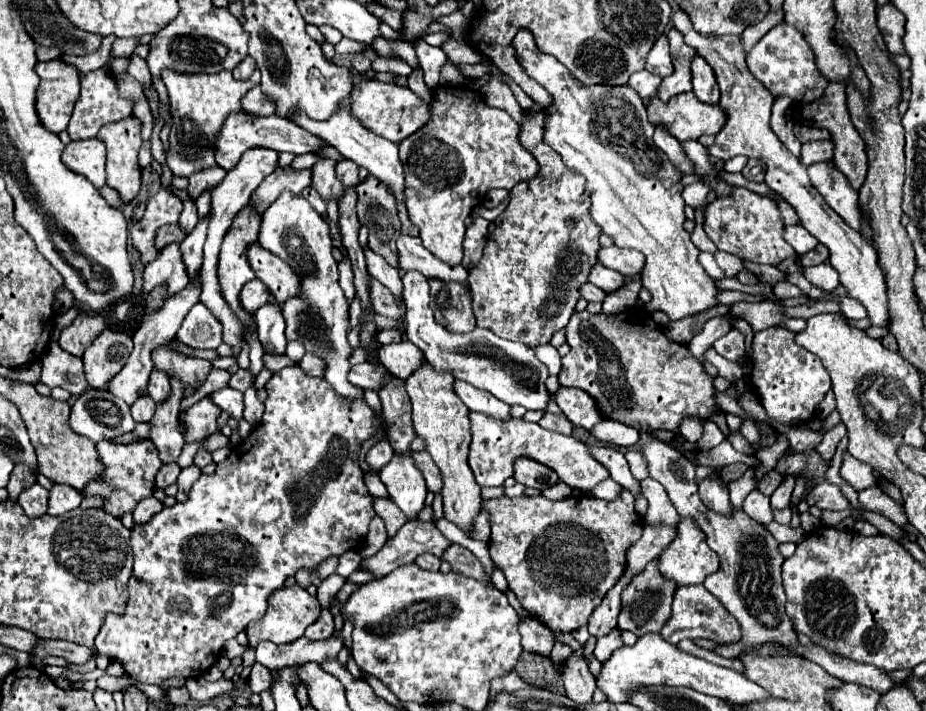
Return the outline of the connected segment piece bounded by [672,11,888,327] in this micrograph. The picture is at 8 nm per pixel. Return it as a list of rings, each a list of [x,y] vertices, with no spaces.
[[[684,11],[672,13],[672,23],[674,23],[674,29],[682,33],[684,43],[692,47],[702,59],[706,59],[706,63],[714,69],[714,75],[720,87],[718,105],[728,113],[728,123],[716,135],[716,145],[708,147],[710,153],[722,161],[728,161],[734,155],[760,159],[766,165],[766,179],[764,179],[766,185],[774,193],[778,193],[798,213],[800,225],[830,249],[830,257],[828,257],[830,265],[840,273],[840,283],[846,287],[848,295],[866,307],[872,325],[888,327],[886,283],[884,283],[882,271],[878,269],[874,247],[868,241],[864,241],[860,233],[854,233],[842,221],[842,217],[834,213],[834,209],[830,209],[824,197],[810,183],[806,167],[800,165],[800,161],[786,149],[786,145],[770,129],[770,109],[772,109],[774,97],[762,83],[758,83],[758,79],[750,77],[750,71],[746,69],[746,61],[744,61],[744,47],[742,47],[740,35],[696,33]]]

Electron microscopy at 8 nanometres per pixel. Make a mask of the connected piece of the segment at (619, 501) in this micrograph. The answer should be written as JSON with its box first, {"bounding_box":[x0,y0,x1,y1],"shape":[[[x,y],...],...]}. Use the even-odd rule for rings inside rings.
{"bounding_box":[482,489,642,633],"shape":[[[622,489],[622,497],[602,501],[584,495],[572,495],[562,501],[550,501],[546,497],[500,497],[482,501],[482,509],[490,515],[490,557],[494,565],[504,573],[510,591],[518,597],[522,607],[550,625],[552,631],[572,633],[586,625],[590,613],[600,605],[602,597],[618,583],[626,569],[626,551],[642,535],[642,519],[634,511],[634,497],[628,489]]]}

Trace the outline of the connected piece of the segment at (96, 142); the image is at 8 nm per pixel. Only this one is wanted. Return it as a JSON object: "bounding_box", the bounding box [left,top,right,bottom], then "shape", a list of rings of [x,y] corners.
{"bounding_box":[62,139,106,187],"shape":[[[100,139],[70,141],[62,151],[62,161],[74,173],[84,175],[94,187],[102,187],[106,181],[106,149]]]}

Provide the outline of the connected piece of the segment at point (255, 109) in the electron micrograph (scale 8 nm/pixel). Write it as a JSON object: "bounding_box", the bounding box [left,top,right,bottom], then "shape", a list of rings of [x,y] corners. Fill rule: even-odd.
{"bounding_box":[242,85,276,117],"shape":[[[256,85],[244,95],[242,109],[246,109],[246,113],[258,113],[258,115],[264,117],[264,115],[274,115],[276,105],[266,93],[262,93],[260,85]]]}

